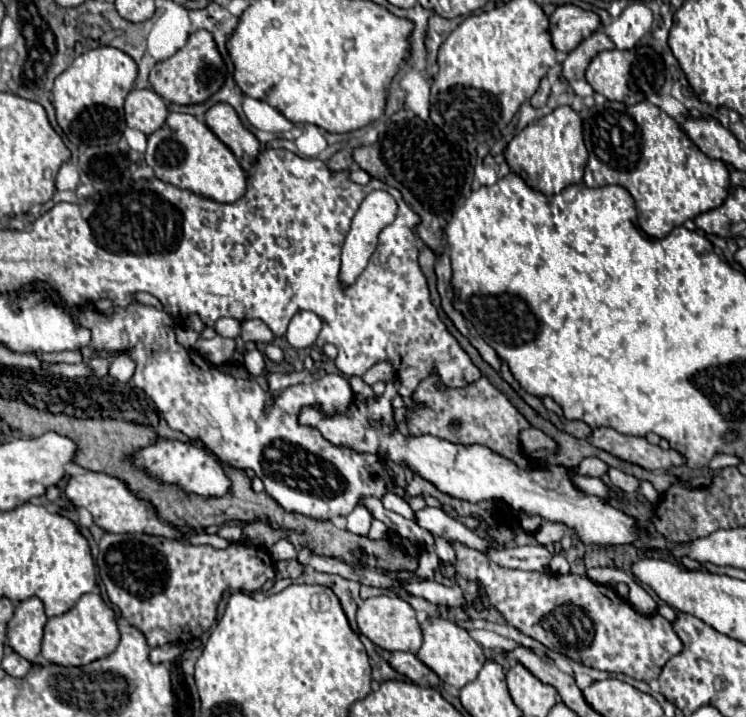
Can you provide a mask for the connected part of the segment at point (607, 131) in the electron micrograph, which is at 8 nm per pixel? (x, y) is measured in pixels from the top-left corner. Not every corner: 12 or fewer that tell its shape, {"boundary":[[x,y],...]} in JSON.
{"boundary":[[596,95],[588,187],[666,237],[728,197],[726,165],[648,101]]}

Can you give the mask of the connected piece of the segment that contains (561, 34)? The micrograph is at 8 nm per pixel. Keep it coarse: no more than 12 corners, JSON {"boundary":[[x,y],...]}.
{"boundary":[[578,5],[550,15],[552,43],[570,53],[600,27],[600,17]]}

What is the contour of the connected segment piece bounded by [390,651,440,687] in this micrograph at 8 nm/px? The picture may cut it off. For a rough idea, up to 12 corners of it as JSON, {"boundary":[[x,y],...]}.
{"boundary":[[392,653],[390,665],[410,681],[438,687],[440,677],[414,653]]}

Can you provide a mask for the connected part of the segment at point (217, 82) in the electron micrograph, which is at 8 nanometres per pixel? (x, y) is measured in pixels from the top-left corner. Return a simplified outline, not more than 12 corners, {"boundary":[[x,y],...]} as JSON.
{"boundary":[[210,31],[150,71],[152,89],[170,103],[194,105],[226,79]]}

